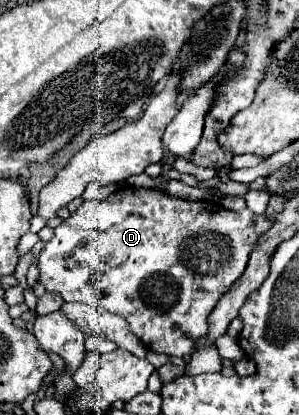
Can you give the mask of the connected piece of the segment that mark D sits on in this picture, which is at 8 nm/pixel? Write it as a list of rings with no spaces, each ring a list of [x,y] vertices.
[[[125,186],[105,200],[85,200],[53,230],[53,238],[37,258],[39,280],[47,292],[61,294],[65,302],[83,302],[123,316],[149,350],[183,358],[195,352],[199,338],[205,338],[211,310],[243,274],[253,244],[269,228],[271,220],[265,214],[255,216],[249,208],[229,212],[213,201],[189,202],[157,190]]]

